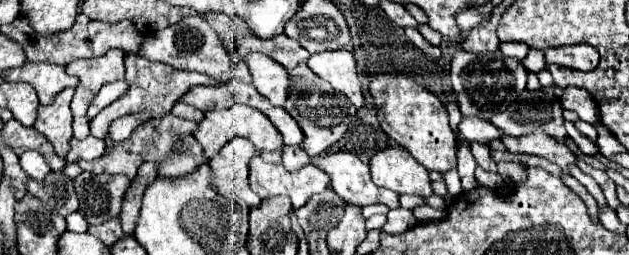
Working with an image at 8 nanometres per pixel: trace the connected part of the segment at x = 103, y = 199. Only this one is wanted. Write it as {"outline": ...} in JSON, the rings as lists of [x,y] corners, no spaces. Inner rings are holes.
{"outline":[[[94,173],[78,175],[74,179],[74,187],[80,199],[80,215],[90,223],[104,223],[118,217],[128,185],[128,177]]]}

